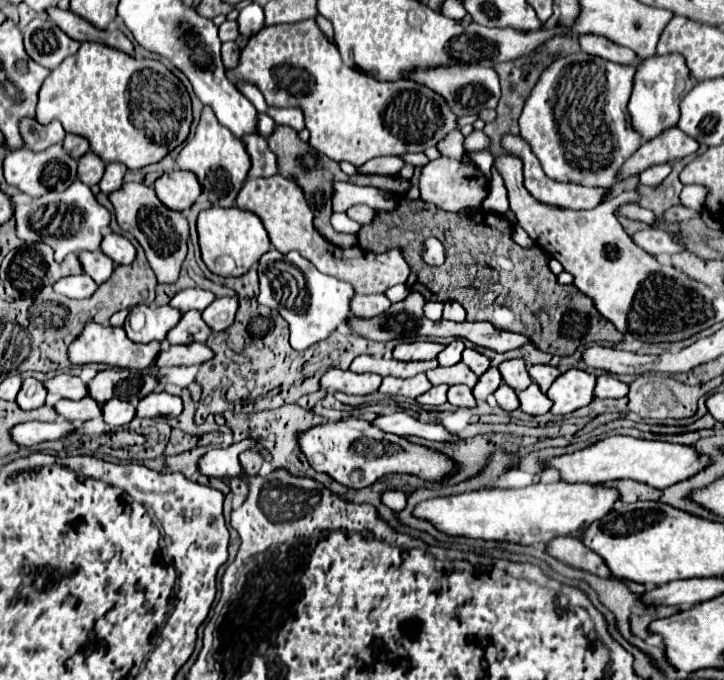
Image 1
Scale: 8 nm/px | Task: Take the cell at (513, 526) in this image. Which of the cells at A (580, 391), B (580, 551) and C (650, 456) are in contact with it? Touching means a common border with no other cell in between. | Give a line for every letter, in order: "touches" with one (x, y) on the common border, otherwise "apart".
A: apart
B: touches (564, 535)
C: touches (583, 482)

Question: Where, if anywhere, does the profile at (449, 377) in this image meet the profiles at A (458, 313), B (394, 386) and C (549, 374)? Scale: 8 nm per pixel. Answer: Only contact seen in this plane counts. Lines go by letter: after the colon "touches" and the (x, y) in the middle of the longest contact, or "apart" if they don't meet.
A: apart
B: touches (429, 379)
C: apart

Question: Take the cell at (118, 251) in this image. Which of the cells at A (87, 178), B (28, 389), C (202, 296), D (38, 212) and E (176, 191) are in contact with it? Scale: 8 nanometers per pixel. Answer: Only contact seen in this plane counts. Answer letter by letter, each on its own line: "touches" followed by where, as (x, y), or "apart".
A: apart
B: apart
C: apart
D: touches (102, 239)
E: apart

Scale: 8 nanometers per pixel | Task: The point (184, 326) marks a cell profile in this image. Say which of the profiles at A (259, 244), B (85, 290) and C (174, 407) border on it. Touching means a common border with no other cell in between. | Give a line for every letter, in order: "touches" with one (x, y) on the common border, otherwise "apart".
A: apart
B: apart
C: apart

